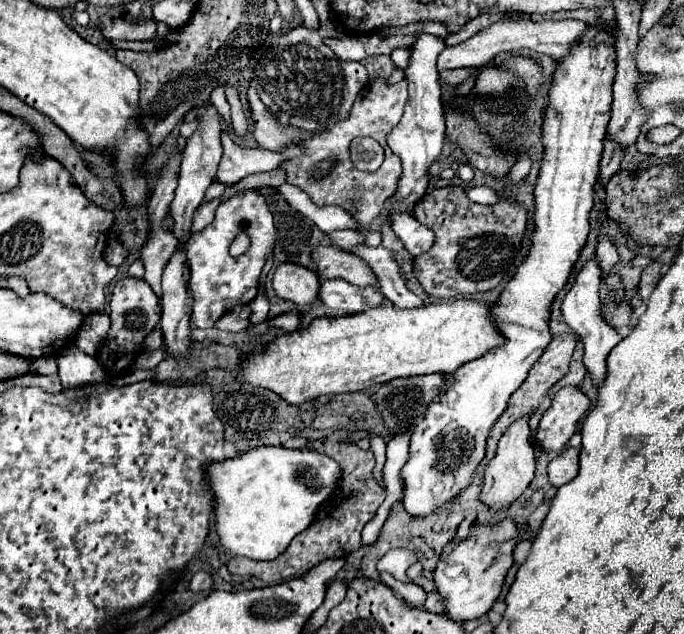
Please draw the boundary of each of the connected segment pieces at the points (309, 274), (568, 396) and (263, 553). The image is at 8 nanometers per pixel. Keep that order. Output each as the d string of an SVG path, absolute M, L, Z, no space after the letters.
M281 263L273 273L273 289L277 297L295 305L313 305L319 301L319 277L315 271L297 263Z
M563 387L563 389L559 389L559 391L555 393L553 401L551 401L551 407L549 407L549 409L543 413L543 417L541 417L539 431L535 433L537 445L539 445L541 449L545 449L545 451L561 451L561 449L569 443L571 435L573 435L575 429L577 429L577 421L585 415L585 411L589 409L589 405L591 405L589 397L587 397L579 387Z
M263 445L241 453L235 459L207 467L207 481L215 495L217 533L221 545L233 555L271 561L279 557L295 535L305 531L317 507L327 501L339 483L339 465L329 455Z

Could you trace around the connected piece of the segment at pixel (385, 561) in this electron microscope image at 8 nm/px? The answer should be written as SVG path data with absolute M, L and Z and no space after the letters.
M396 548L388 551L377 563L378 572L388 572L403 583L415 583L406 575L407 569L417 561L413 551Z

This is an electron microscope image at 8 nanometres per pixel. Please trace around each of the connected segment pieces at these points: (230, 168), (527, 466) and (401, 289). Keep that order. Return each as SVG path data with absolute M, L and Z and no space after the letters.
M227 133L221 135L221 141L223 141L223 157L221 157L215 181L225 183L225 185L233 185L241 181L243 177L259 173L259 171L271 171L281 161L293 159L303 153L297 145L287 147L283 153L265 151L261 147L257 149L239 147L237 143L233 143L233 139Z
M525 415L519 421L513 421L507 427L507 433L503 433L503 437L499 439L497 455L485 467L485 483L483 483L483 491L481 491L481 501L487 503L493 511L499 511L501 507L515 501L533 479L535 453L537 453L537 449L535 449L535 441L533 441L533 435L529 429L529 415Z
M363 243L351 251L371 265L375 275L379 277L379 291L393 303L393 307L413 309L423 305L423 299L419 299L405 287L405 281L401 279L401 269L385 247L367 247Z

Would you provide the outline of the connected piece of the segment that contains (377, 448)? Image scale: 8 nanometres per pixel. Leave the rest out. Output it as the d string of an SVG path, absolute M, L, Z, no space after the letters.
M371 435L371 451L375 453L375 467L373 469L373 474L377 482L385 487L383 478L382 478L382 469L386 461L386 448L387 443L383 437L375 437Z

